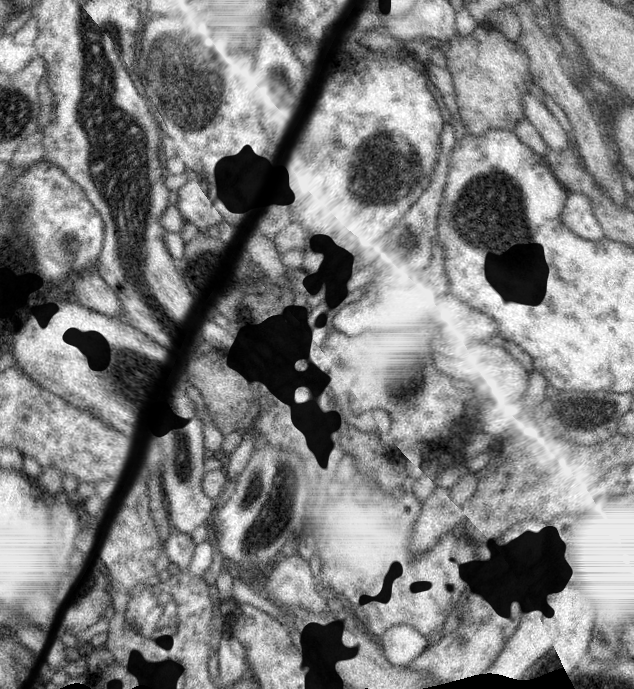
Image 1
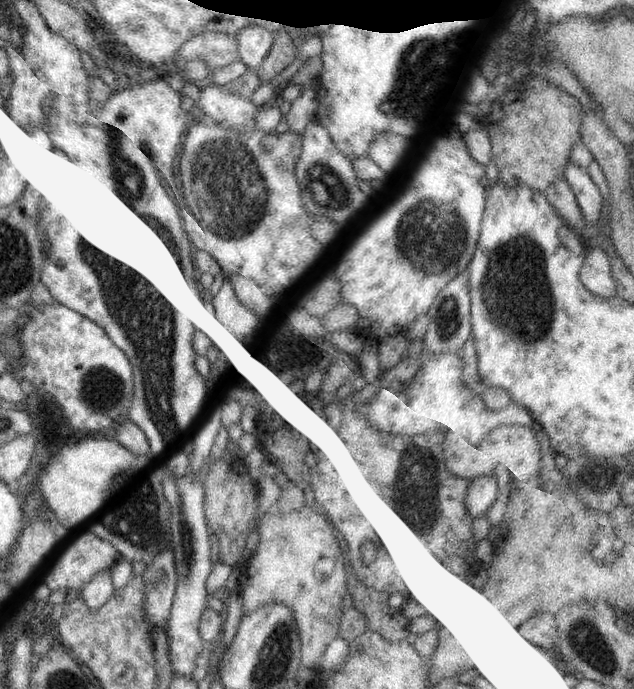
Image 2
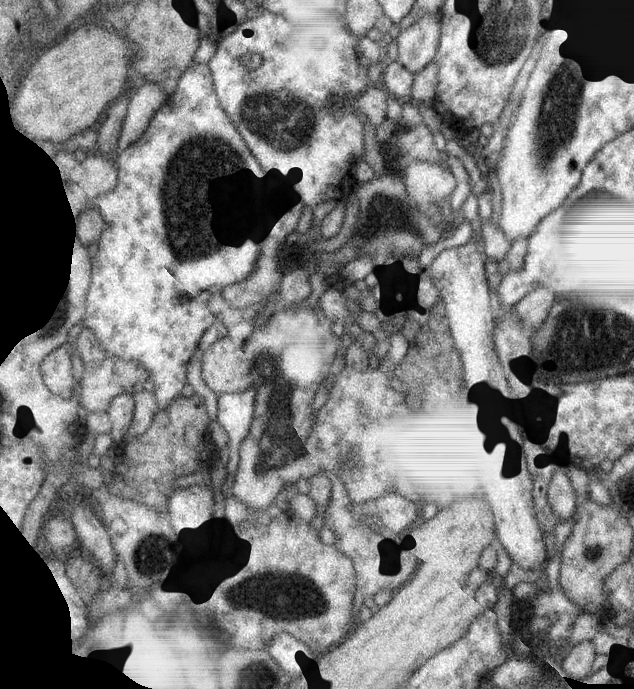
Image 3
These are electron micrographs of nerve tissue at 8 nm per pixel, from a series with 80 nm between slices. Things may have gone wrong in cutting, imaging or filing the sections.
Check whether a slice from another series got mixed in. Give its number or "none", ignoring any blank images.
none

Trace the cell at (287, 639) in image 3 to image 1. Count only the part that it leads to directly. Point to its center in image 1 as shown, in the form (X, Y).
(401, 645)

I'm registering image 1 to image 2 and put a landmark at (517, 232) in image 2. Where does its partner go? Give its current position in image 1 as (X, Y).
(487, 168)

